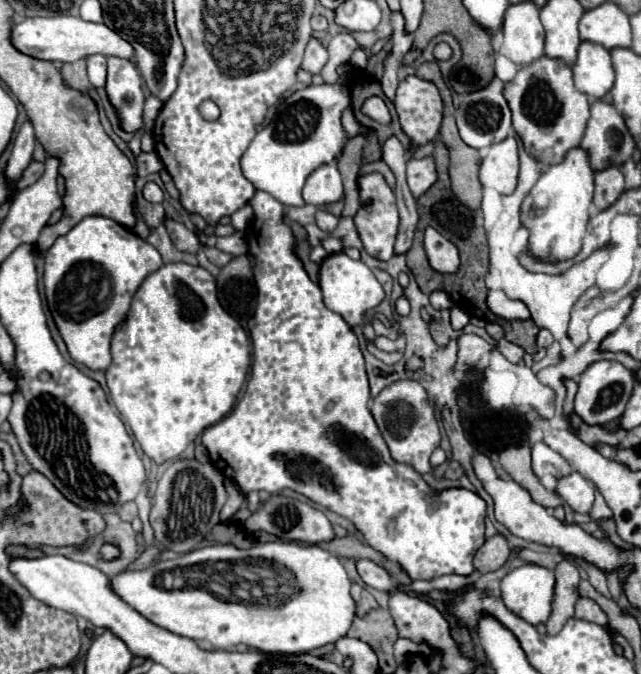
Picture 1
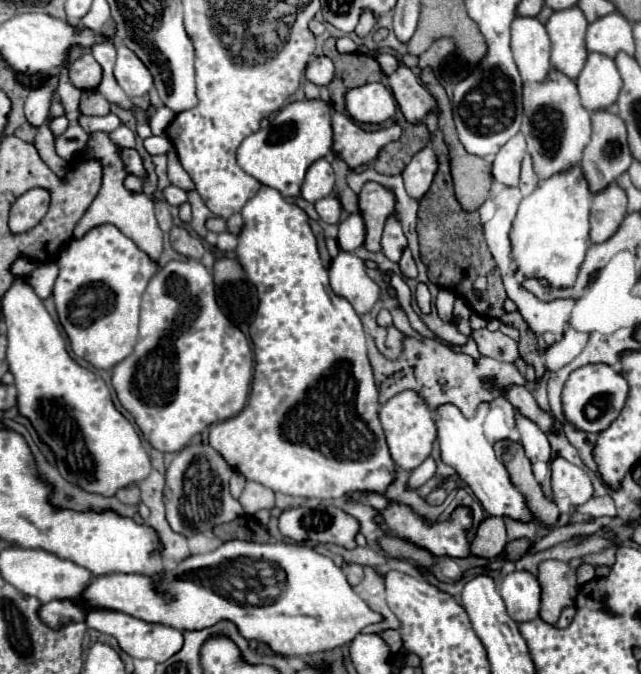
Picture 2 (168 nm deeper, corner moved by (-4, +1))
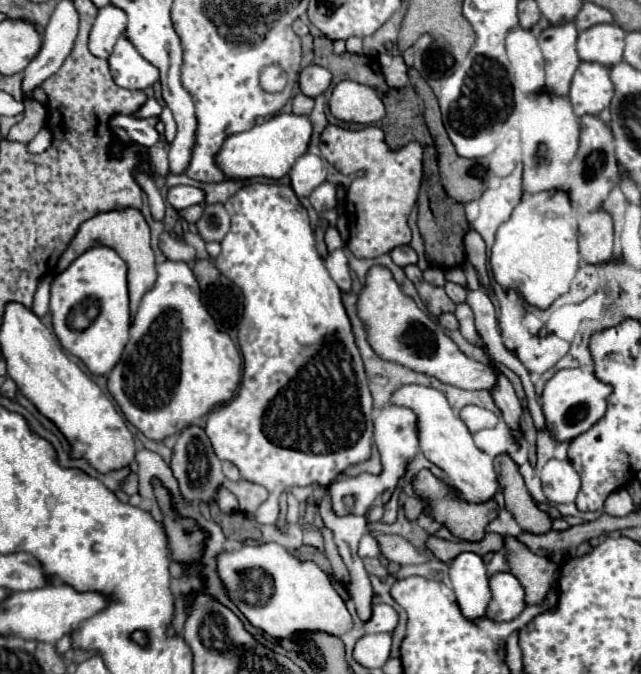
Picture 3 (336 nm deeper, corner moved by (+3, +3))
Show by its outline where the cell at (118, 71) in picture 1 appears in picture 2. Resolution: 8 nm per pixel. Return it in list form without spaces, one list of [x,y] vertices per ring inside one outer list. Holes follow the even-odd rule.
[[[123,43],[117,47],[117,61],[115,61],[115,79],[119,87],[129,97],[141,97],[153,87],[153,77],[147,71],[147,67],[141,63],[141,59]]]

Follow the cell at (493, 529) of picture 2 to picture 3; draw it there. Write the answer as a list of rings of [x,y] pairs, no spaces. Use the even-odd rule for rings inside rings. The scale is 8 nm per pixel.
[[[430,469],[418,471],[412,479],[412,487],[414,487],[416,495],[426,503],[430,517],[434,521],[438,521],[440,525],[444,525],[452,535],[456,535],[458,539],[464,539],[464,541],[480,541],[480,537],[484,537],[486,525],[492,519],[496,519],[496,515],[498,515],[498,503],[494,499],[490,499],[488,503],[466,503],[458,497],[456,489],[450,483],[432,475]]]

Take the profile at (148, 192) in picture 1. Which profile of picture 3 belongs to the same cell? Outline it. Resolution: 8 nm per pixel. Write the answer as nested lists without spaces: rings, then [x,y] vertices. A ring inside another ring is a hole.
[[[178,185],[168,191],[168,203],[174,209],[186,209],[186,207],[204,203],[204,199],[206,199],[206,193],[198,187],[190,187],[190,185]]]

